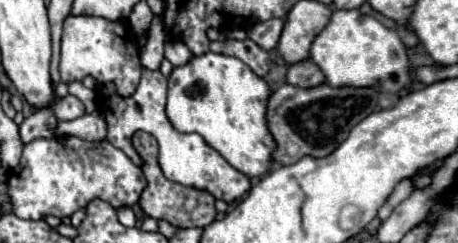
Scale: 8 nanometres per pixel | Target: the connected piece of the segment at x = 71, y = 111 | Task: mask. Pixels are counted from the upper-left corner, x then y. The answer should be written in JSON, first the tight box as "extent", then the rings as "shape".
{"extent":[54,95,84,121],"shape":[[[66,95],[54,103],[54,113],[60,121],[72,121],[72,119],[84,115],[84,105],[78,97]]]}

